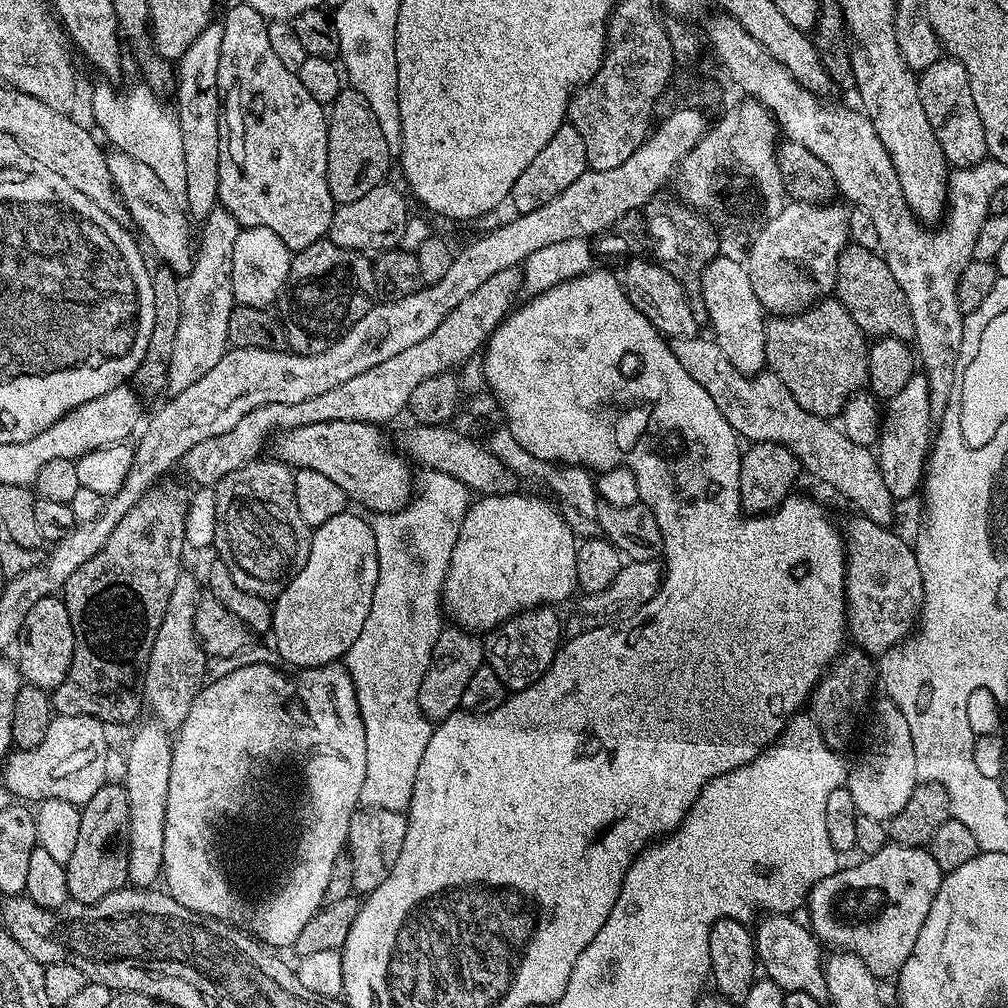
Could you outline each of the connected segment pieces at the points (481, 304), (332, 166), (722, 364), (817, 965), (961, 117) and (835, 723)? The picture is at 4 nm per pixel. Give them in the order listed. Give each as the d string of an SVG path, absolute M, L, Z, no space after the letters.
M519 267L498 270L474 294L462 298L458 306L446 314L446 318L422 342L402 350L402 354L394 354L387 362L374 366L374 370L366 370L366 374L358 374L350 378L350 382L342 382L342 386L334 386L334 390L326 390L326 394L318 394L314 398L306 398L306 402L293 404L263 404L246 418L239 420L226 434L218 434L214 438L206 438L206 442L198 442L194 450L185 454L182 469L193 480L196 486L215 486L226 474L246 466L257 459L260 452L281 430L301 428L311 424L326 422L366 422L384 426L400 411L404 412L410 402L410 394L417 385L436 375L451 373L465 364L472 355L479 353L487 345L492 332L503 322L513 307L516 295L522 292L522 272Z
M341 87L328 116L328 185L332 199L341 205L364 197L374 186L389 179L391 164L393 167L393 145L386 142L386 134L378 127L378 118L374 118L370 102L366 102L356 88Z
M697 334L692 339L673 339L672 353L676 355L678 362L682 362L682 367L690 373L690 378L694 378L694 382L698 382L698 386L702 386L702 390L706 390L710 398L714 398L714 406L722 410L726 422L730 422L737 437L744 439L745 436L745 441L748 442L765 440L786 446L800 460L801 469L807 475L809 472L810 475L817 476L822 483L837 488L856 507L855 511L859 515L885 526L893 523L892 515L895 514L897 505L892 499L890 490L886 490L886 481L882 478L880 463L876 461L875 451L871 447L852 442L831 419L816 416L810 410L802 410L802 406L794 402L790 390L786 390L786 386L782 386L782 382L770 370L764 370L757 375L740 373L716 345L715 339L703 340L702 337L703 335Z
M771 913L761 918L764 919L757 928L754 928L753 940L757 961L767 979L772 980L784 992L809 994L821 1004L825 1003L828 1000L828 987L823 967L824 960L822 955L820 956L822 946L811 929L788 914Z
M951 58L935 60L919 73L918 94L922 98L922 110L926 110L926 119L930 121L930 130L934 130L934 138L938 138L938 146L942 146L942 154L953 169L969 168L989 159L986 130L978 106L974 106L970 78L962 62Z
M856 646L841 652L828 667L824 677L816 683L810 697L811 715L816 717L816 725L828 745L837 750L844 750L851 742L852 735L856 732L856 719L864 707L869 707L873 699L872 687L877 687L877 684L878 668L873 657Z

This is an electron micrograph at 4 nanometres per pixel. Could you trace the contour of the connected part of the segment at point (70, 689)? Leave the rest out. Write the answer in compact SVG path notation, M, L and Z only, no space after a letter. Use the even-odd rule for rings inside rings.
M168 482L153 484L137 504L130 506L130 510L126 510L126 518L122 518L122 522L114 526L110 538L106 538L106 546L66 578L62 599L70 614L70 626L74 626L74 658L64 681L50 692L52 707L61 716L89 716L103 720L108 726L141 719L140 708L145 707L147 663L186 553L189 497L186 492L184 496L178 485L164 483Z

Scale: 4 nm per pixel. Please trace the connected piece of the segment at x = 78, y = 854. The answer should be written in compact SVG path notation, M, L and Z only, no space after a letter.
M105 782L80 808L78 843L70 862L64 865L69 897L78 904L93 904L106 894L114 894L129 883L130 870L130 798L126 798L123 783Z

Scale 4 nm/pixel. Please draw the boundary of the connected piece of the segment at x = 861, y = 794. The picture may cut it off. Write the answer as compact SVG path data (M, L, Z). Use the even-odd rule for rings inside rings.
M882 696L873 703L874 714L862 750L846 776L859 815L889 821L896 816L919 784L910 726L894 701Z

